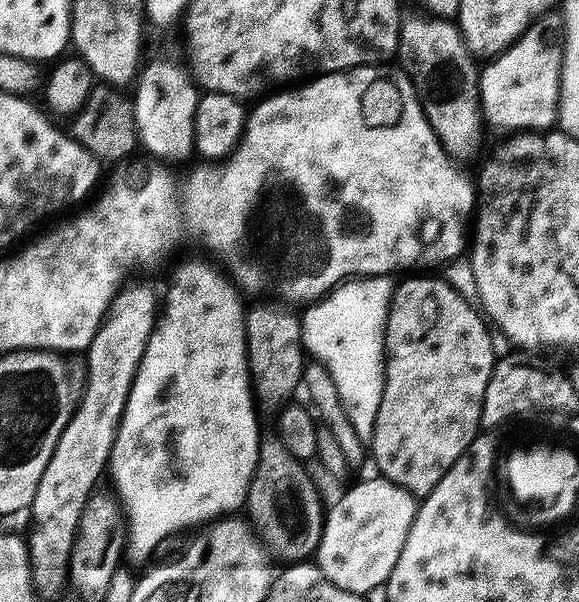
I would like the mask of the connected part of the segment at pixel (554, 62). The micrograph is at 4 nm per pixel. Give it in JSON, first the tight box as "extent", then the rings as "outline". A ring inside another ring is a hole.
{"extent":[482,22,561,129],"outline":[[[533,22],[512,46],[483,64],[482,111],[487,122],[512,127],[508,129],[551,128],[558,117],[561,62],[557,24]]]}

